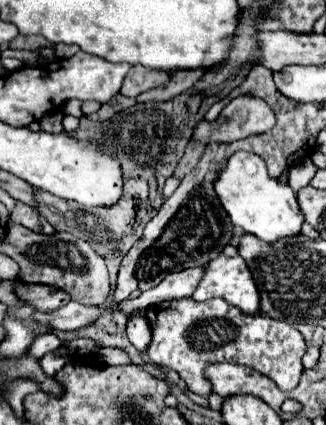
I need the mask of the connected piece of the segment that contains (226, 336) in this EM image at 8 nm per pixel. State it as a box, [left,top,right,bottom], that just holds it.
[147,298,307,396]

